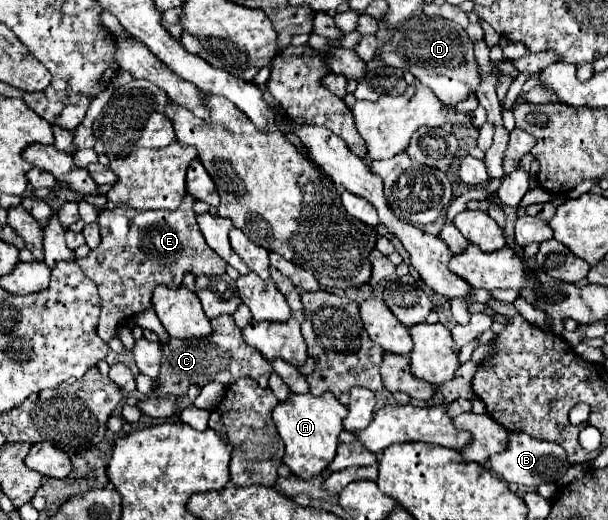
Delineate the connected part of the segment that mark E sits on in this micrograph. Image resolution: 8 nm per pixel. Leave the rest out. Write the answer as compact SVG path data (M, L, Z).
M190 194L184 196L180 208L174 212L142 212L120 206L116 210L104 210L98 224L102 242L98 248L90 250L86 258L80 258L78 266L98 286L102 298L98 336L104 340L112 340L120 324L150 308L150 296L158 284L180 286L186 272L224 274L226 270L226 262L204 242L204 236L198 230L194 200Z

